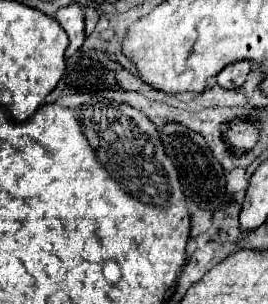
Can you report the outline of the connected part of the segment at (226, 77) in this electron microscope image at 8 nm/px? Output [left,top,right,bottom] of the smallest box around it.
[217,61,251,89]

